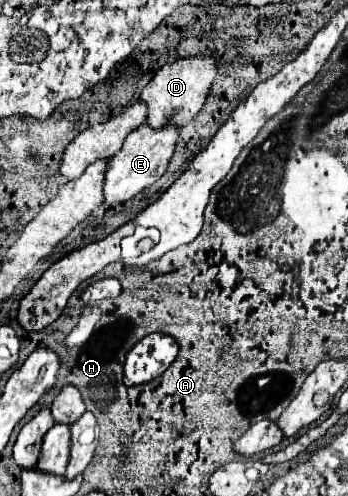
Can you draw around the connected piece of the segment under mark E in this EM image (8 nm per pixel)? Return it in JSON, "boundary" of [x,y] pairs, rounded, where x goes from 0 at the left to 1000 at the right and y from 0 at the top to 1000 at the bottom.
{"boundary":[[[486,244],[463,260],[434,260],[422,248],[411,248],[405,256],[376,264],[359,276],[348,304],[325,317],[325,325],[313,325],[313,341],[302,353],[307,357],[302,361],[302,413],[319,413],[319,417],[348,413],[382,401],[394,389],[405,389],[428,373],[440,373],[480,345],[480,333],[503,304],[509,284],[514,284],[514,252],[503,252],[497,244]]]}

